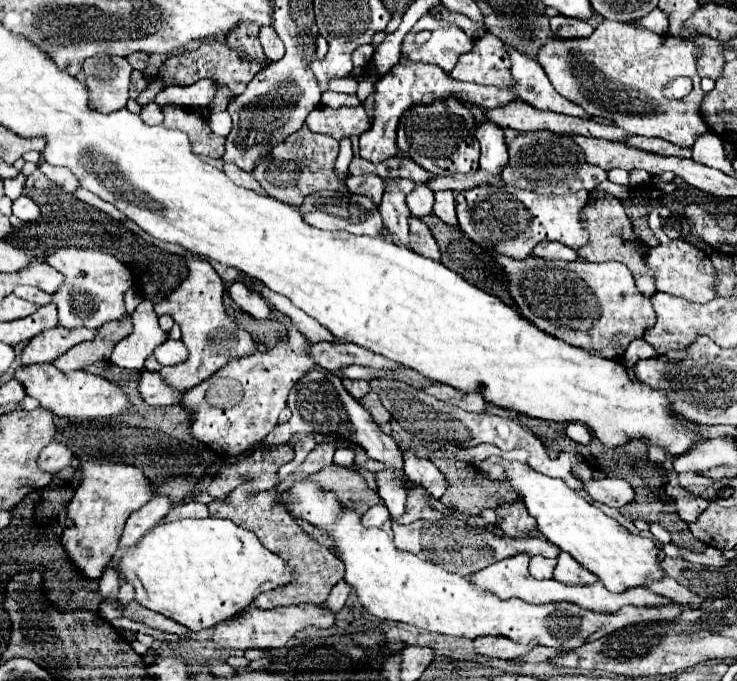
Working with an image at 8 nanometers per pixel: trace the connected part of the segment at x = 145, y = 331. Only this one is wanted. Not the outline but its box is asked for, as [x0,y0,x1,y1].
[110,301,168,371]

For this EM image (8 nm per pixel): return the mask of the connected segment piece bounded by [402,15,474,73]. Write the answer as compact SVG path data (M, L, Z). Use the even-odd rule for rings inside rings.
M424 15L414 29L404 37L402 41L402 55L410 61L424 61L424 63L434 63L442 67L446 73L454 69L458 63L458 57L472 51L474 41L462 31L454 29L450 25L440 25L430 15ZM420 31L430 31L430 39L424 45L416 45L416 33Z

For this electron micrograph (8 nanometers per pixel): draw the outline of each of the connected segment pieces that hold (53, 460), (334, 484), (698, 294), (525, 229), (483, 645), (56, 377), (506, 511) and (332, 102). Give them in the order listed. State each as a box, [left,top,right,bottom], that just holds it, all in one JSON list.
[[38,441,72,473],[310,465,382,515],[648,205,716,303],[456,185,588,259],[472,637,532,659],[14,363,128,421],[496,499,536,535],[322,91,360,107]]

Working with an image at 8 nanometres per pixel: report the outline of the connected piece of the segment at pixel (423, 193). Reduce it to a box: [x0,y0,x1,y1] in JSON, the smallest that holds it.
[408,185,434,217]

